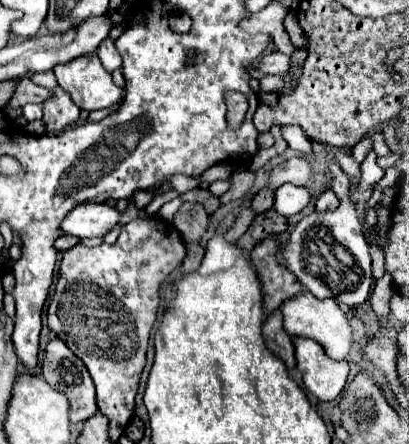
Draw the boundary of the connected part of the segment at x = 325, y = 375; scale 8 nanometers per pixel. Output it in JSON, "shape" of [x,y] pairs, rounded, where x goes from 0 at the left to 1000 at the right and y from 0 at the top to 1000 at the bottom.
{"shape":[[[719,761],[719,784],[743,869],[787,905],[822,901],[846,869],[851,815],[812,815],[787,779],[753,761]]]}

